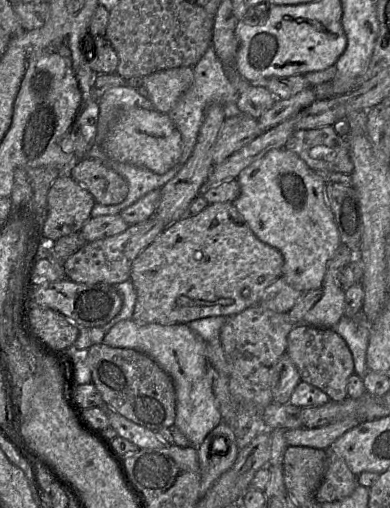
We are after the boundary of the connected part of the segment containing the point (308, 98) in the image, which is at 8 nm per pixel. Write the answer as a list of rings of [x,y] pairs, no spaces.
[[[311,86],[287,99],[277,99],[272,108],[257,119],[258,124],[264,130],[269,130],[298,114],[315,100],[316,97]]]

